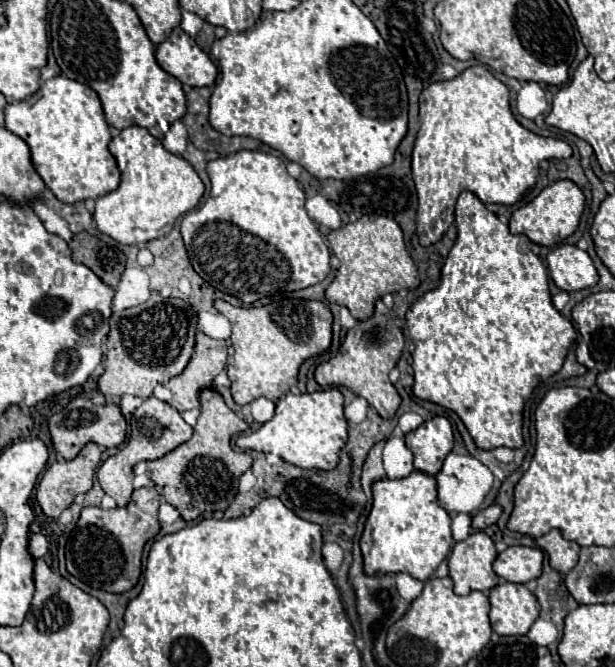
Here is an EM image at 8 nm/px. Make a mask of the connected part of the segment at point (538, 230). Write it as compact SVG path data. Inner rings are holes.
M557 180L547 188L543 188L539 196L533 198L527 206L511 214L509 230L511 234L525 234L535 244L553 248L553 246L559 246L567 236L571 236L577 230L583 208L585 208L585 196L579 190L579 186L573 184L571 180Z

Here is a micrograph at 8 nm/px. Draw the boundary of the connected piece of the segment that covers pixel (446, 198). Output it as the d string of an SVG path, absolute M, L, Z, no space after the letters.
M475 64L463 70L453 80L429 84L419 96L419 120L421 120L421 128L417 132L415 146L413 146L411 170L413 170L413 180L419 196L417 236L421 246L435 244L447 232L447 228L453 224L455 200L463 190L473 192L477 198L483 200L483 204L495 202L495 204L513 206L535 186L541 158L549 160L549 158L571 156L571 146L567 142L537 136L531 130L523 128L513 118L509 108L507 86L499 82L483 64Z

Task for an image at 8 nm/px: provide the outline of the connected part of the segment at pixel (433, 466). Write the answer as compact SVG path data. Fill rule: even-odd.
M443 416L425 420L417 430L405 434L405 444L415 456L415 470L435 476L453 448L451 424Z

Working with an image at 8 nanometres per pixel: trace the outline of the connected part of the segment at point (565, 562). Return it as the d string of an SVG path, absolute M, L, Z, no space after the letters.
M551 530L549 534L537 538L535 544L549 556L549 564L561 574L567 574L577 564L579 546L565 540L559 530Z

